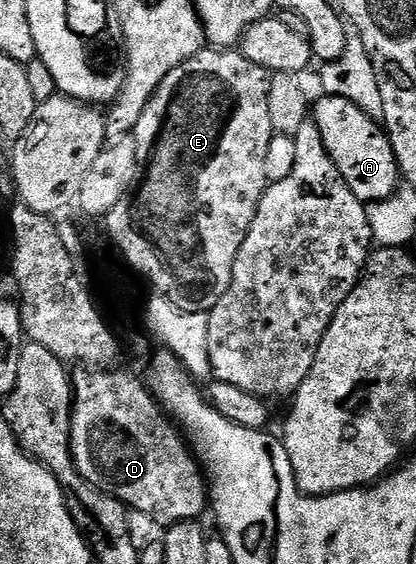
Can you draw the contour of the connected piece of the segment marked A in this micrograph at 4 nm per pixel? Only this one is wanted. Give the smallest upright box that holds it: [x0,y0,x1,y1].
[312,93,400,204]

